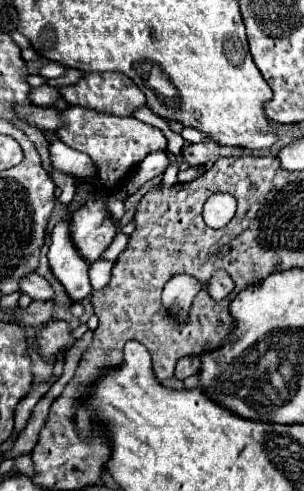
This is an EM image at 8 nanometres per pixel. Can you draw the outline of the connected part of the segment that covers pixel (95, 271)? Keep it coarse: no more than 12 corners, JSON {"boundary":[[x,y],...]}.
{"boundary":[[95,260],[89,268],[93,290],[105,288],[115,262]]}

